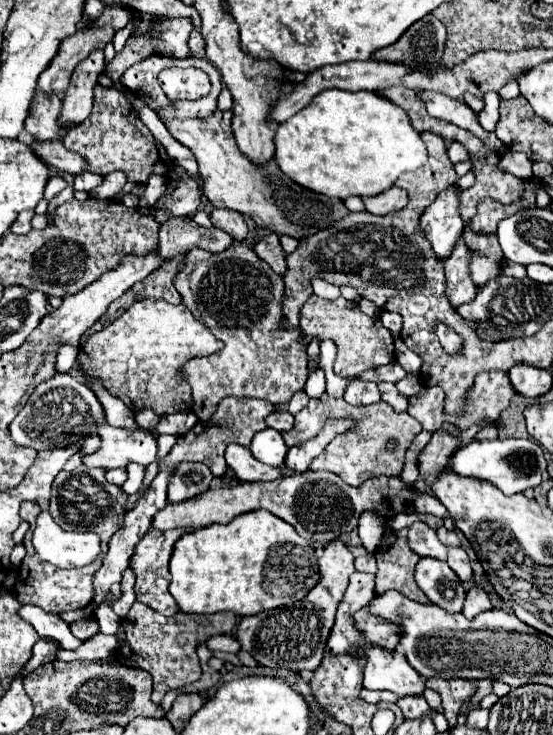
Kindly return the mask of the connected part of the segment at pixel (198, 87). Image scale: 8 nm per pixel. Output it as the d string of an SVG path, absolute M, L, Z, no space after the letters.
M164 69L158 75L164 93L170 101L199 100L209 94L211 83L200 69Z

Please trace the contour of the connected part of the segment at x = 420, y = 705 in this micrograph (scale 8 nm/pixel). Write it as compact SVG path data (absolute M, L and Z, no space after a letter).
M402 697L396 705L402 709L404 719L418 719L430 711L430 705L424 697Z

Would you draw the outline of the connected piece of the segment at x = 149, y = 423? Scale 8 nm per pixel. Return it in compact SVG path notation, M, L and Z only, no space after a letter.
M144 407L144 409L136 411L136 423L138 423L142 429L156 427L156 423L158 423L158 421L160 421L160 417L158 417L152 409L148 409L148 407Z

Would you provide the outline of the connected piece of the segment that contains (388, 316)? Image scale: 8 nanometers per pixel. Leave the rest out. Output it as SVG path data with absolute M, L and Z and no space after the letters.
M382 311L382 313L380 313L380 321L382 321L382 325L384 325L390 333L394 333L394 335L398 335L400 329L402 329L402 321L400 321L400 315L398 315L398 313Z

